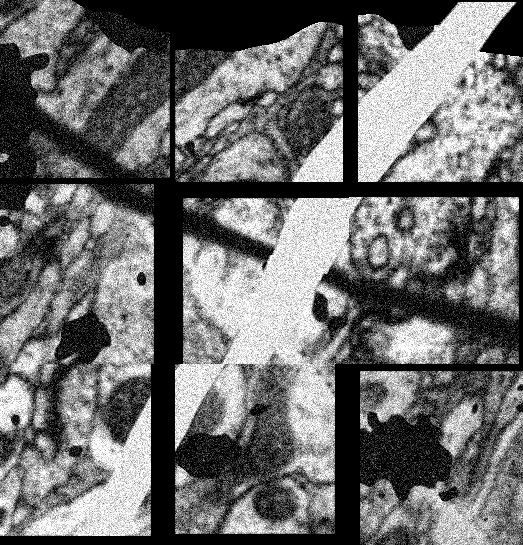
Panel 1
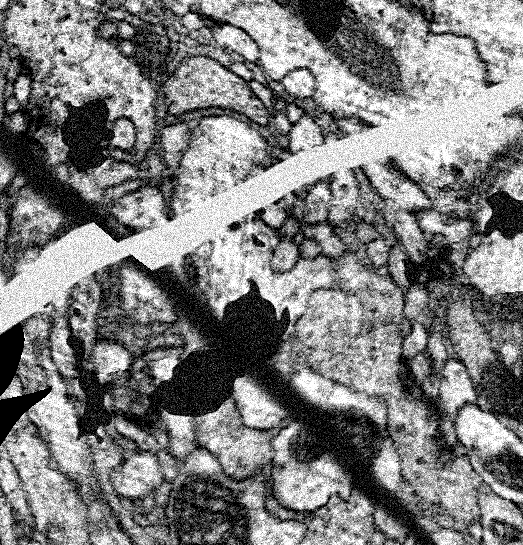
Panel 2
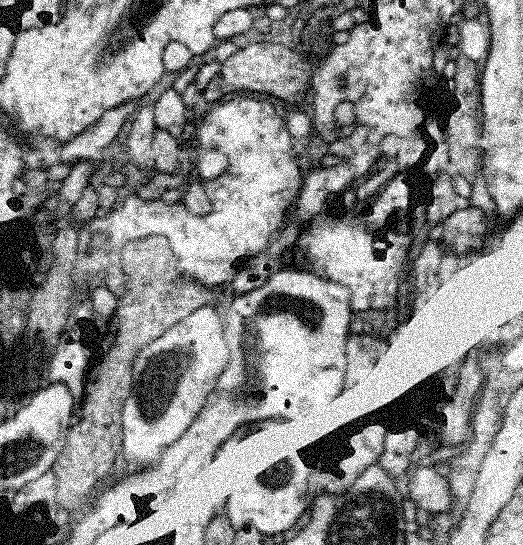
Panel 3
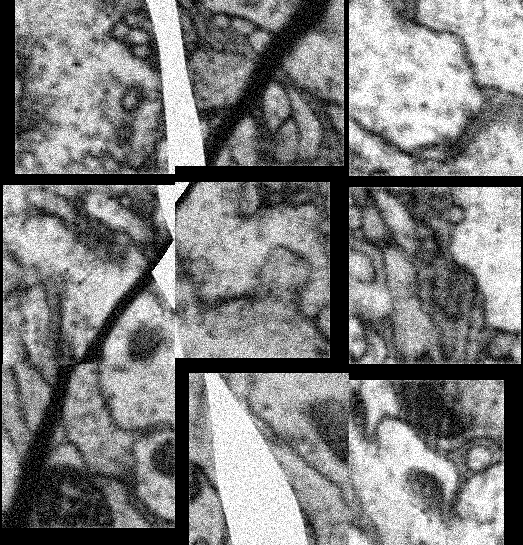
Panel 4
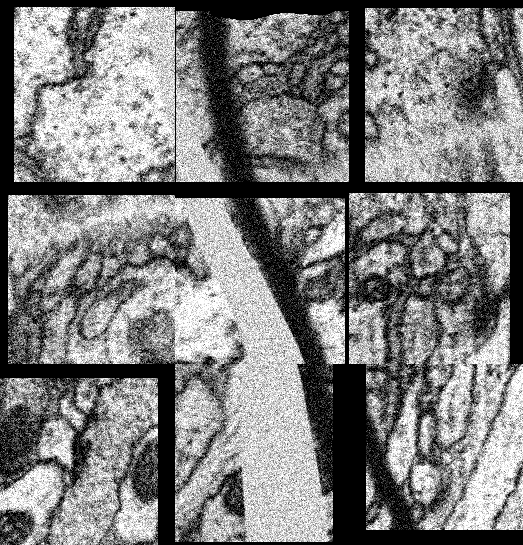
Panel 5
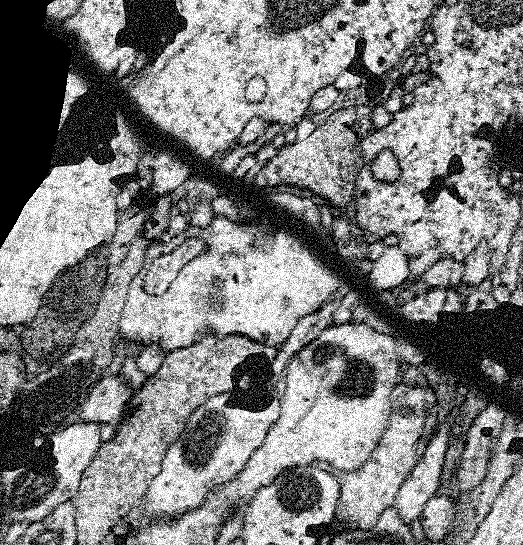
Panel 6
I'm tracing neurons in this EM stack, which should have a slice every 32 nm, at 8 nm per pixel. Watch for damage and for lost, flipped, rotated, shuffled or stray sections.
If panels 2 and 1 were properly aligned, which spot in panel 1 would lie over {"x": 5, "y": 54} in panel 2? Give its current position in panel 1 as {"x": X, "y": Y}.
{"x": 516, "y": 154}

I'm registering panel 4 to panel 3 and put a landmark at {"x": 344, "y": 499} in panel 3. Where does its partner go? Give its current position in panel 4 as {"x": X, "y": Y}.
{"x": 93, "y": 477}

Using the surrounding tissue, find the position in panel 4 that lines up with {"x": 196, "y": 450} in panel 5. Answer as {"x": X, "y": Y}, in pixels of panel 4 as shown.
{"x": 290, "y": 432}

